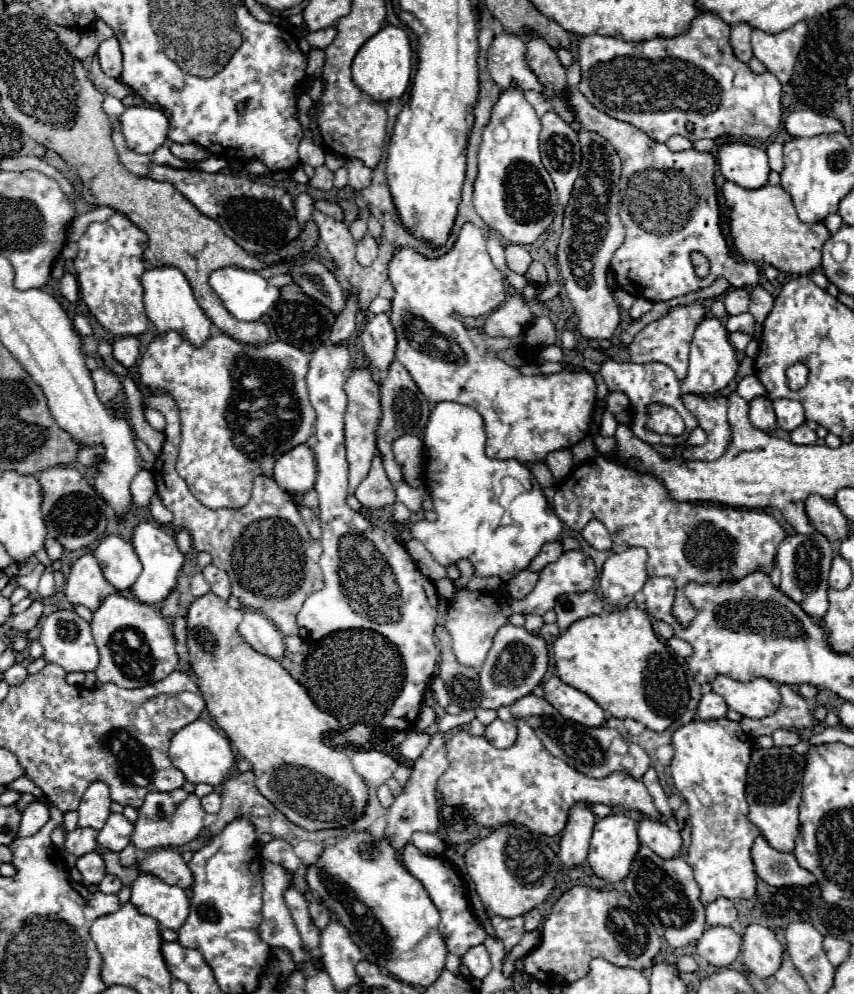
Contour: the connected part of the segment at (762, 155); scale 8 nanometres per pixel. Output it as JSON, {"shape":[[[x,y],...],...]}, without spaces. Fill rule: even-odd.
{"shape":[[[744,143],[720,145],[718,163],[722,175],[744,189],[760,189],[762,185],[768,185],[770,165],[766,151],[760,147]]]}

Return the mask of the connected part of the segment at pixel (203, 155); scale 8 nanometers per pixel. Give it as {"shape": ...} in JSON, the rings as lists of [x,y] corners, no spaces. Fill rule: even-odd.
{"shape":[[[170,143],[170,151],[184,161],[202,161],[208,159],[210,153],[206,149],[202,149],[200,145],[194,143]]]}

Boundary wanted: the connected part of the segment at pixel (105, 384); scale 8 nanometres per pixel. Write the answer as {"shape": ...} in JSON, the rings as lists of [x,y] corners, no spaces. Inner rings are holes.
{"shape":[[[106,367],[96,369],[92,373],[92,377],[94,377],[94,383],[96,383],[96,393],[98,393],[100,401],[110,405],[112,399],[122,391],[122,385],[120,385],[118,377],[110,369],[106,369]]]}

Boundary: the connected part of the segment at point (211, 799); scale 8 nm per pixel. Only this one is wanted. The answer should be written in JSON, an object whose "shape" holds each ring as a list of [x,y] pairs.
{"shape":[[[210,793],[202,799],[202,807],[206,813],[218,813],[220,809],[220,795],[218,793]]]}

